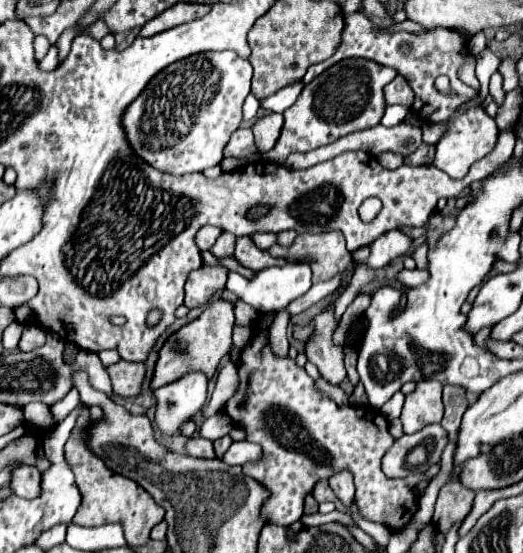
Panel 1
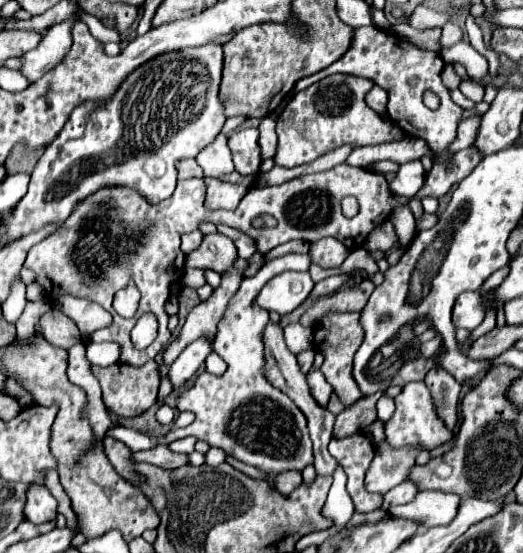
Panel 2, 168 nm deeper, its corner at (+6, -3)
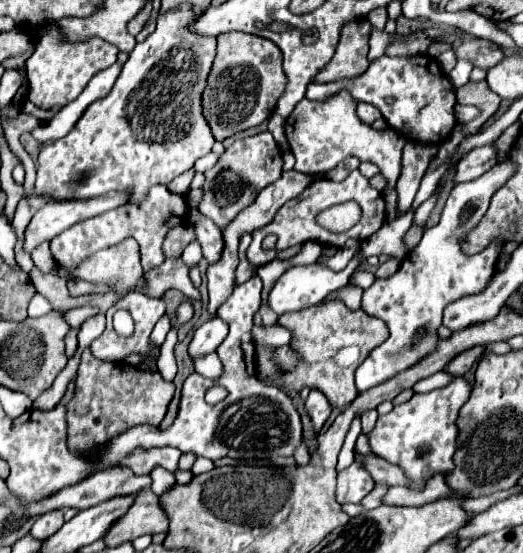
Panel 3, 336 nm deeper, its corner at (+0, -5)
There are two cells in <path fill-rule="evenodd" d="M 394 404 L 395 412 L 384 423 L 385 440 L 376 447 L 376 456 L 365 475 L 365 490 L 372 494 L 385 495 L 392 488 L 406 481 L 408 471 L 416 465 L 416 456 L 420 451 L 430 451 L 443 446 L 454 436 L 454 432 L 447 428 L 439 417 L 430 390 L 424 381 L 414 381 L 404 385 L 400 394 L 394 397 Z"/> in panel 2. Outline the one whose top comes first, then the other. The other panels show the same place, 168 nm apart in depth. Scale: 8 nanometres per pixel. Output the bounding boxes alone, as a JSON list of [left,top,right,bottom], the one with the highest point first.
[[384,381,454,451],[364,441,420,495]]

